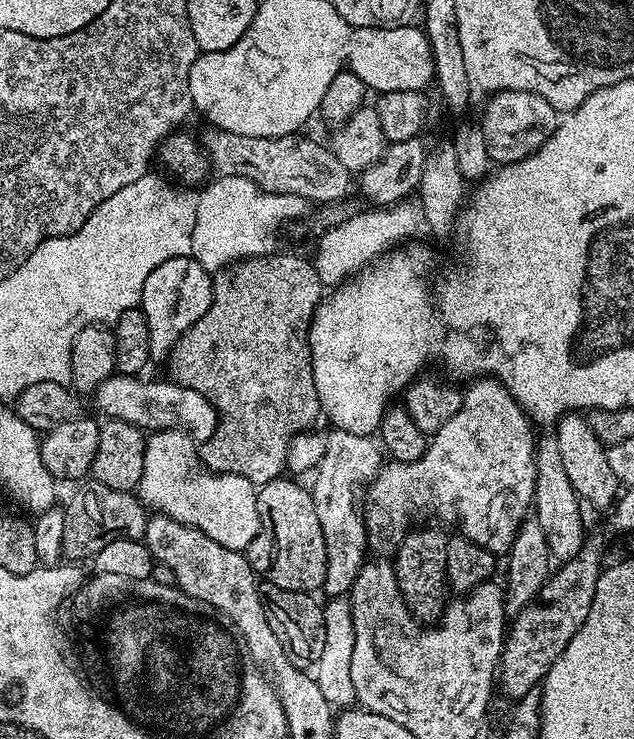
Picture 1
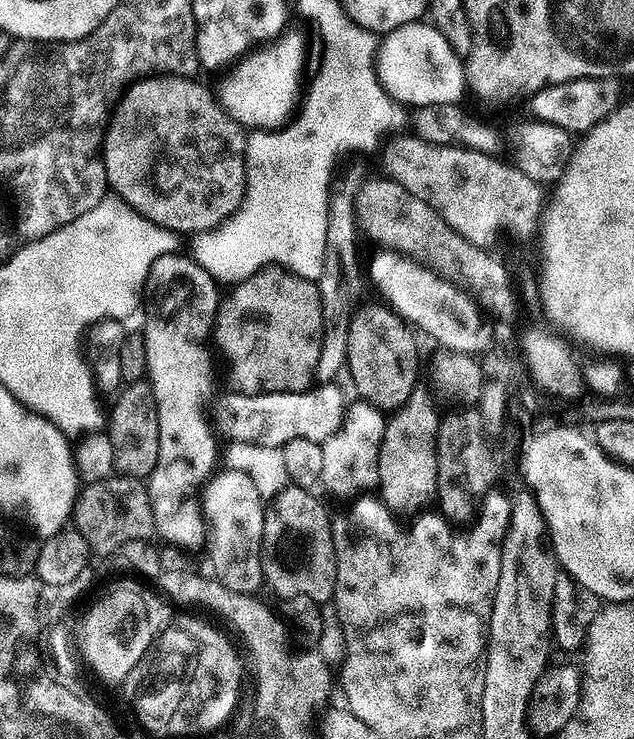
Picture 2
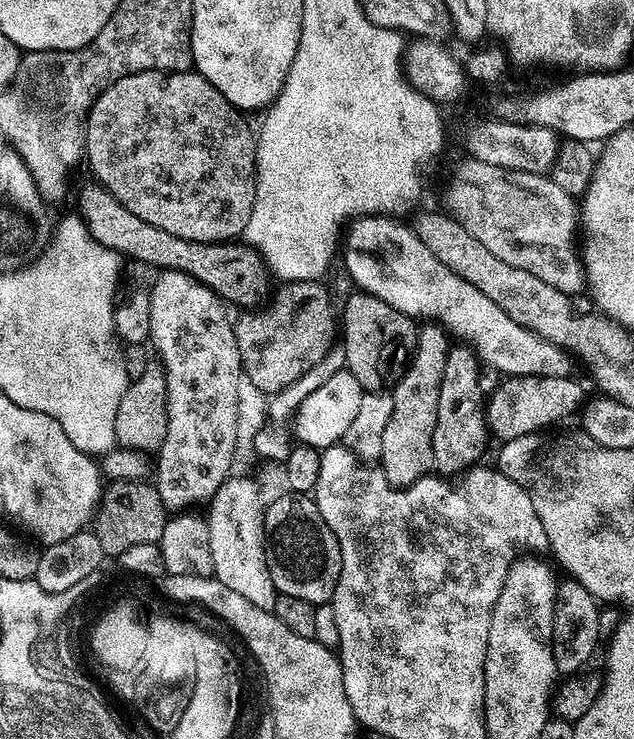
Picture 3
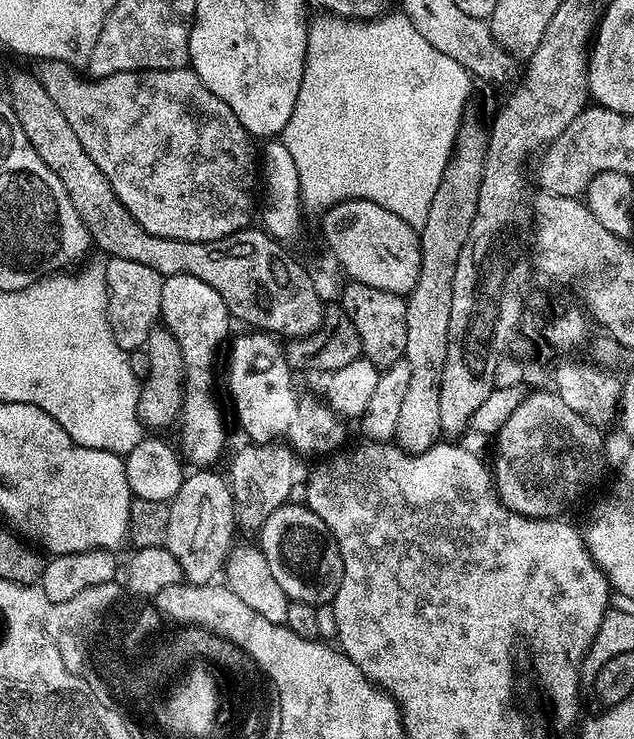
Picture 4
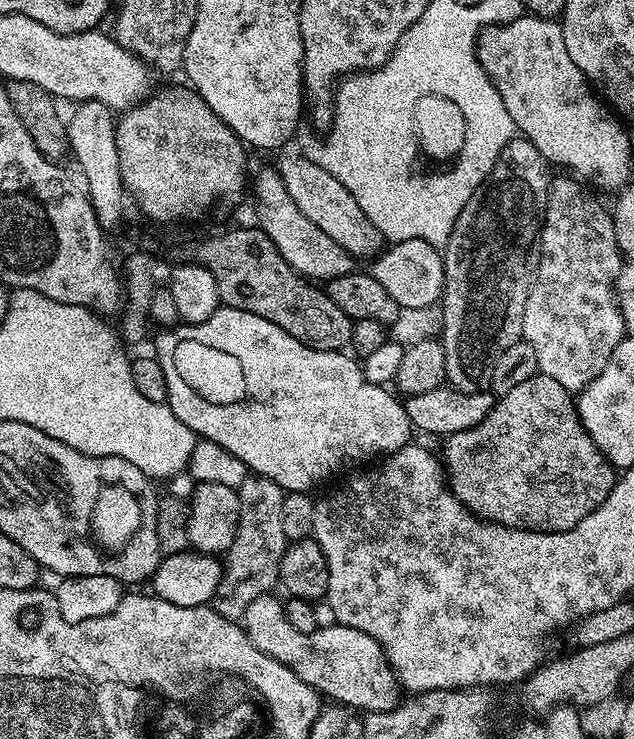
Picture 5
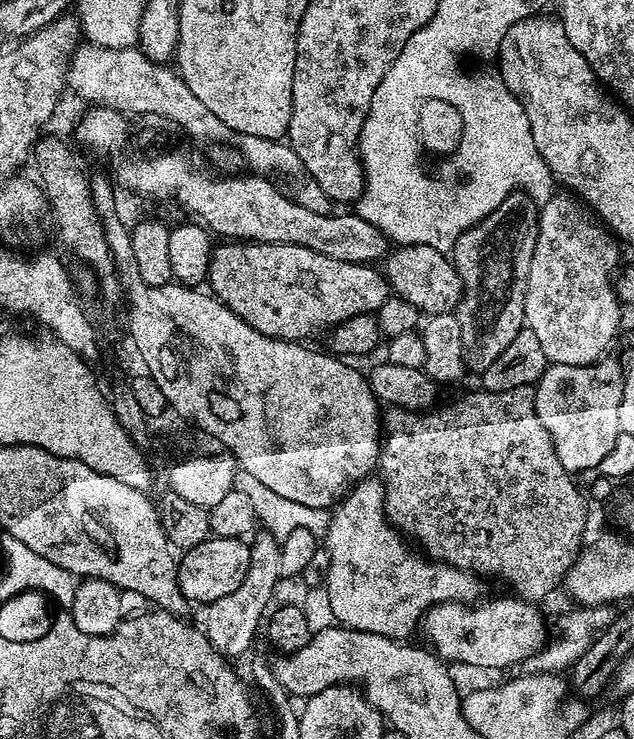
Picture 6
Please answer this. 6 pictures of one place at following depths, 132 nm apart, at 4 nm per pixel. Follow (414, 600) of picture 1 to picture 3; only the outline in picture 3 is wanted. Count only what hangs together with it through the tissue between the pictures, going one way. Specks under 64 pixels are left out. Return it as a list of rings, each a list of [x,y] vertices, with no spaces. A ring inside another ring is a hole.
[[[436,322],[421,323],[416,333],[416,347],[401,371],[405,372],[396,388],[391,389],[394,410],[382,433],[382,454],[378,463],[388,481],[397,488],[407,488],[427,475],[431,469],[428,467],[433,467],[434,422],[438,422],[438,393],[442,391],[442,373],[446,370],[449,347],[450,336],[445,329]]]

